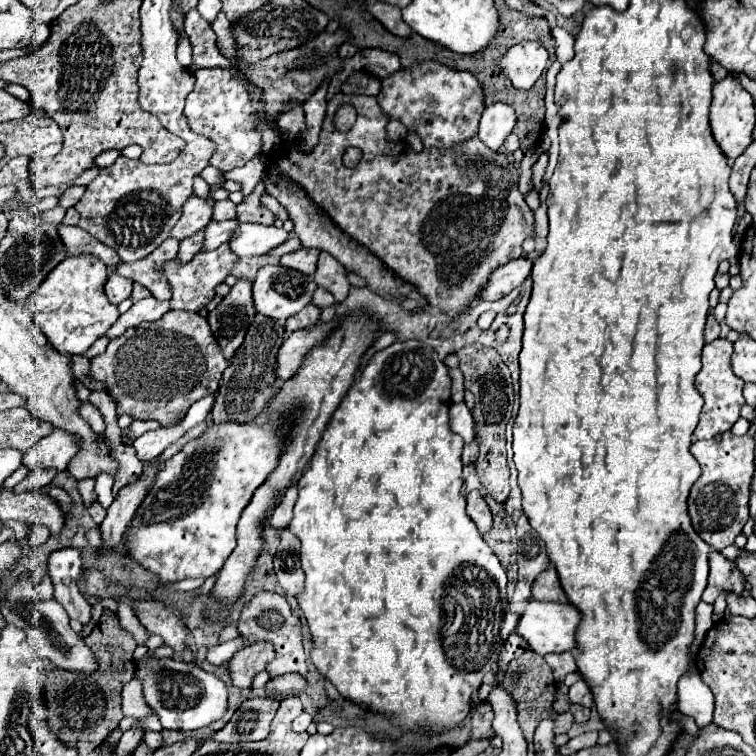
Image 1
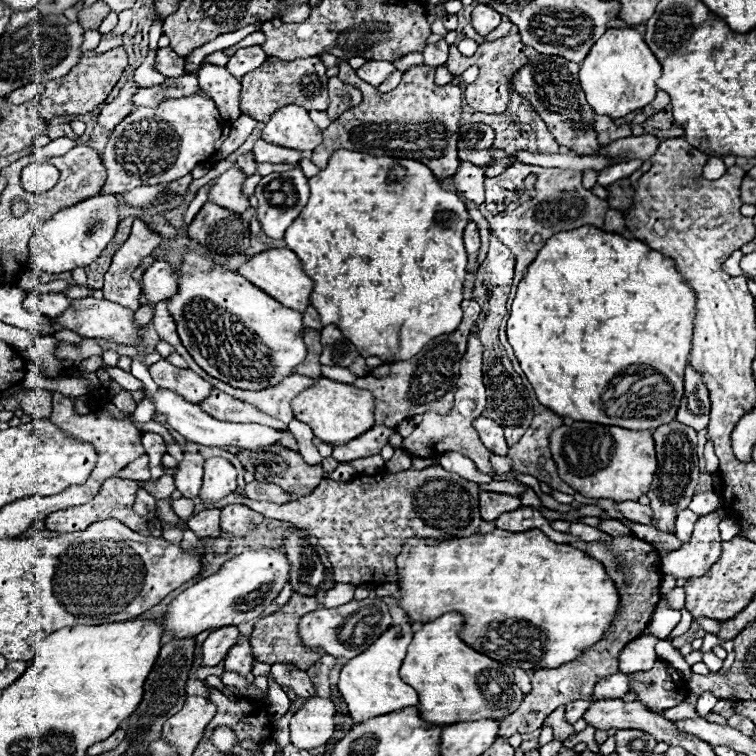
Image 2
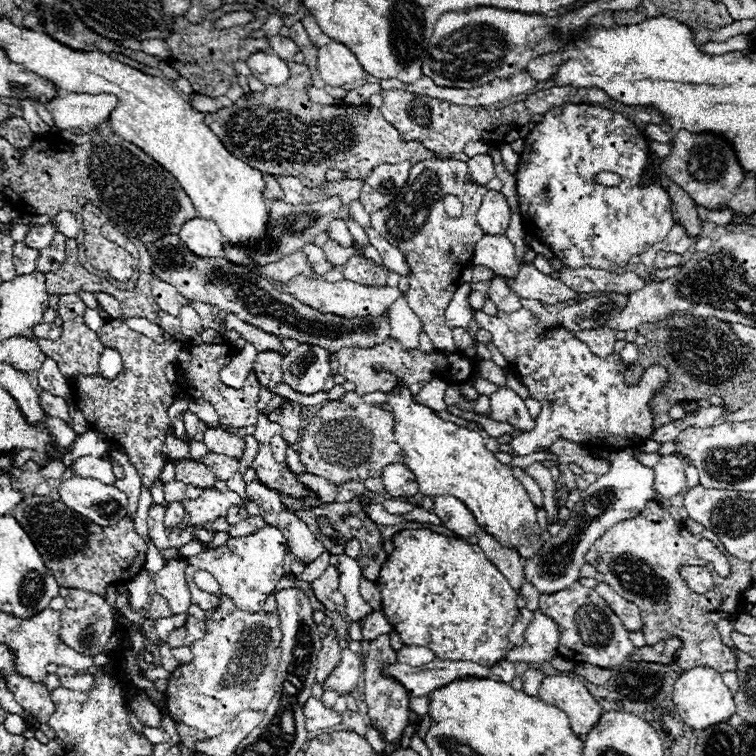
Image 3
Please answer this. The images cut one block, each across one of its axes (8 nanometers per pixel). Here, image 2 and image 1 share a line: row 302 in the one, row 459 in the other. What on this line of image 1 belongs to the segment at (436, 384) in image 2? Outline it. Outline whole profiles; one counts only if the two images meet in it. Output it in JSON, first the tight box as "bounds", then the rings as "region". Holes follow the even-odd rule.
{"bounds":[462,438,478,466],"region":[[[474,438],[474,442],[470,446],[464,446],[464,454],[462,454],[462,462],[468,466],[468,464],[476,464],[478,460],[478,438]]]}

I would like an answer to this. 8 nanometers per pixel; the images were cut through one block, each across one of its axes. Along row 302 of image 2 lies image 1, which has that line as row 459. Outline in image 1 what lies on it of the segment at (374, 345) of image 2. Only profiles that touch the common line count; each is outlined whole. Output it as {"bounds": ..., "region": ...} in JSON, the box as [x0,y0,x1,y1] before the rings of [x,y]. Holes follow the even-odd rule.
{"bounds":[288,342,518,736],"region":[[[394,342],[386,350],[374,354],[374,358],[364,368],[362,376],[348,390],[346,398],[340,402],[334,412],[328,428],[316,452],[298,482],[298,500],[294,506],[294,518],[288,526],[300,542],[300,560],[302,570],[306,574],[304,590],[296,596],[300,610],[306,616],[310,626],[314,648],[310,652],[310,660],[318,668],[318,672],[330,680],[336,690],[356,702],[366,706],[372,712],[392,716],[394,724],[398,724],[406,732],[418,732],[426,736],[436,736],[446,730],[460,726],[472,708],[472,694],[482,686],[484,676],[494,670],[498,654],[506,642],[506,638],[514,632],[518,624],[518,614],[512,614],[506,600],[506,570],[500,566],[500,560],[492,552],[492,548],[482,540],[476,524],[466,514],[466,502],[462,496],[462,446],[464,440],[454,434],[448,426],[448,408],[450,408],[450,376],[444,362],[438,354],[418,342]]]}

